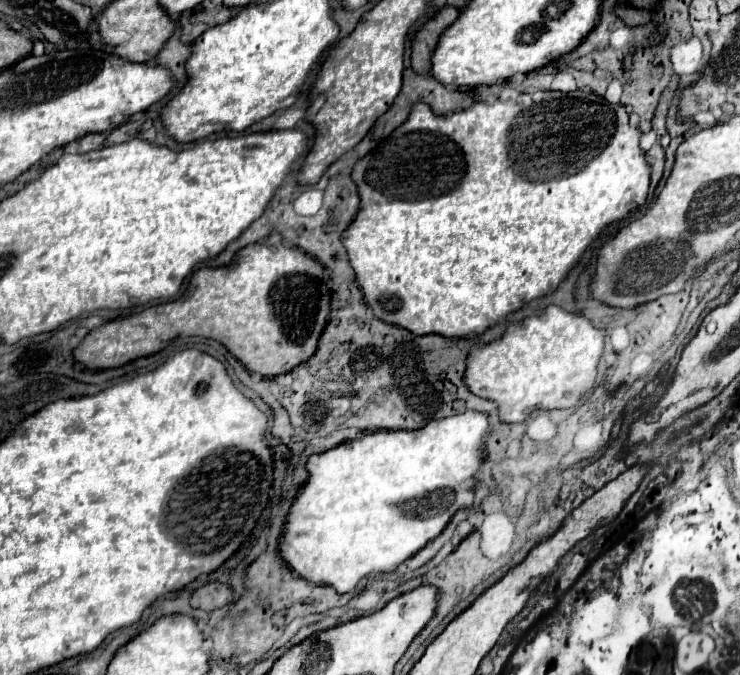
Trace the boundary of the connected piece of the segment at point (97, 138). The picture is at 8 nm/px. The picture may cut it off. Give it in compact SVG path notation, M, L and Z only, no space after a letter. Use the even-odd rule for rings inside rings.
M86 134L78 140L80 142L80 152L98 150L98 148L104 146L104 140L106 140L106 134Z

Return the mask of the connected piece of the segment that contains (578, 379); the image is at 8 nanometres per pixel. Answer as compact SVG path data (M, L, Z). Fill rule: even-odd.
M548 306L538 314L526 316L520 324L510 324L494 342L472 346L462 378L472 394L486 398L498 406L498 416L504 424L524 422L532 410L570 408L578 404L580 396L594 388L596 364L604 350L604 334L604 330L596 328L580 314L564 312L558 306Z

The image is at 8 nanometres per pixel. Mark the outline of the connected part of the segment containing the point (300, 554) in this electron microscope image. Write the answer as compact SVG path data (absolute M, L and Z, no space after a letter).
M462 412L456 416L448 416L442 420L434 420L430 422L426 428L422 430L376 430L376 432L366 432L360 438L354 440L346 440L322 454L312 454L306 460L306 472L308 478L302 484L298 496L294 498L290 512L286 516L286 524L284 524L284 532L282 532L282 546L278 546L282 558L286 558L286 564L302 578L306 578L312 584L324 584L324 586L332 586L336 588L338 594L344 592L352 592L356 588L356 584L366 578L368 574L374 572L392 572L400 562L404 562L406 558L414 556L420 548L424 548L430 540L434 540L444 526L448 524L448 520L454 516L454 512L458 508L472 508L472 500L474 500L474 474L480 470L482 464L482 448L484 448L484 440L488 436L488 416L482 412Z

